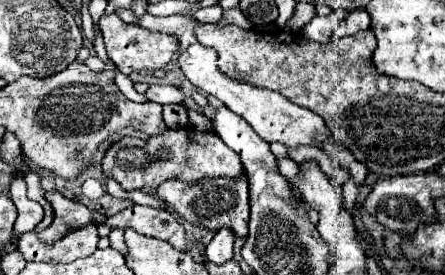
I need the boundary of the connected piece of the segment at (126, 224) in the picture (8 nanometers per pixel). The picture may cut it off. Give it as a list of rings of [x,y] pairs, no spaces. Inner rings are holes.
[[[132,205],[108,217],[104,223],[110,229],[130,229],[132,227],[140,235],[168,241],[172,247],[182,249],[182,251],[186,249],[186,231],[168,211]]]

